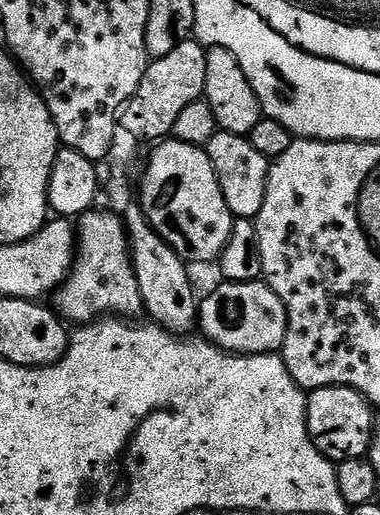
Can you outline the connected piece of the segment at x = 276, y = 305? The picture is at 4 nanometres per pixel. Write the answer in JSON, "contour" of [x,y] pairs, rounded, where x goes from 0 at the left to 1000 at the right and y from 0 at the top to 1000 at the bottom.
{"contour":[[[592,546],[524,590],[521,635],[537,641],[529,643],[534,656],[566,666],[584,682],[616,689],[713,689],[745,676],[758,617],[732,569],[721,569],[703,550]]]}

